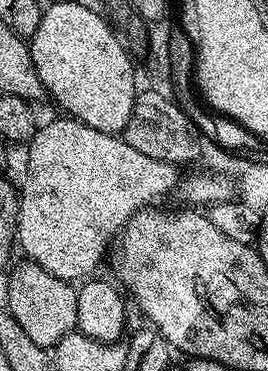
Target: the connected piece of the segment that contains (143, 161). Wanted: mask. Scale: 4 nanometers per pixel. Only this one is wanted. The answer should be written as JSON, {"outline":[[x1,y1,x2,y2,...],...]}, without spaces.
{"outline":[[60,115,57,121,48,121,39,126,33,134,30,141,27,142,30,151,31,168,27,180,27,186,18,190,20,194,20,214,16,220,16,241,18,249,24,252,23,256,27,260,33,261,38,267,42,267,46,271,50,271,50,275,54,275,58,279,69,283,79,282,81,279,88,279,93,276,92,273,100,265,100,260,105,260,106,254,109,252,110,244,108,240,115,238,117,234,124,228,124,224,129,221,134,214,145,207,151,206,159,199,163,193,168,193,177,188,178,182,181,180,182,173,177,166,170,163,162,163,158,159,150,159,150,155,142,155,142,151,134,151,134,147,130,147,130,143,126,143,123,136,114,133,103,133,102,131,94,131,94,127,86,127,80,121,73,121,67,115]]}

